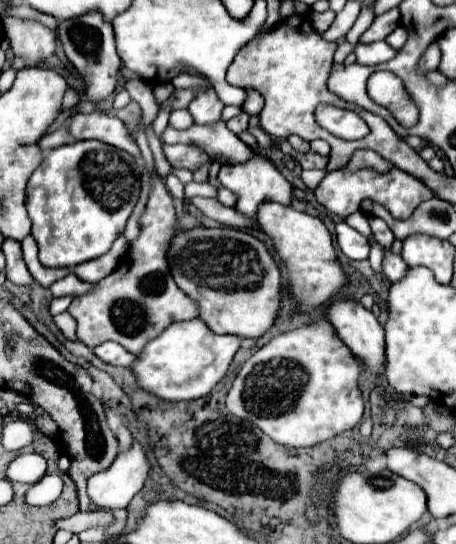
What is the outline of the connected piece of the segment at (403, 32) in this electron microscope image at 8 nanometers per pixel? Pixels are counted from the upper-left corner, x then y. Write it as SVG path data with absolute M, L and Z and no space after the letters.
M397 26L397 28L393 30L393 34L389 34L387 42L389 42L391 46L403 46L403 44L407 42L407 36L409 36L407 28L405 28L405 26Z

